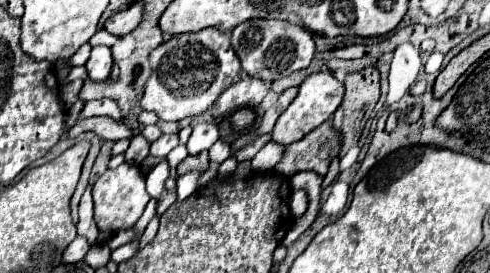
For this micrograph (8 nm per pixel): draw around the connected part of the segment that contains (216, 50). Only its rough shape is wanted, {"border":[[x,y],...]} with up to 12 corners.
{"border":[[231,31],[153,49],[141,107],[163,121],[205,113],[241,73]]}

